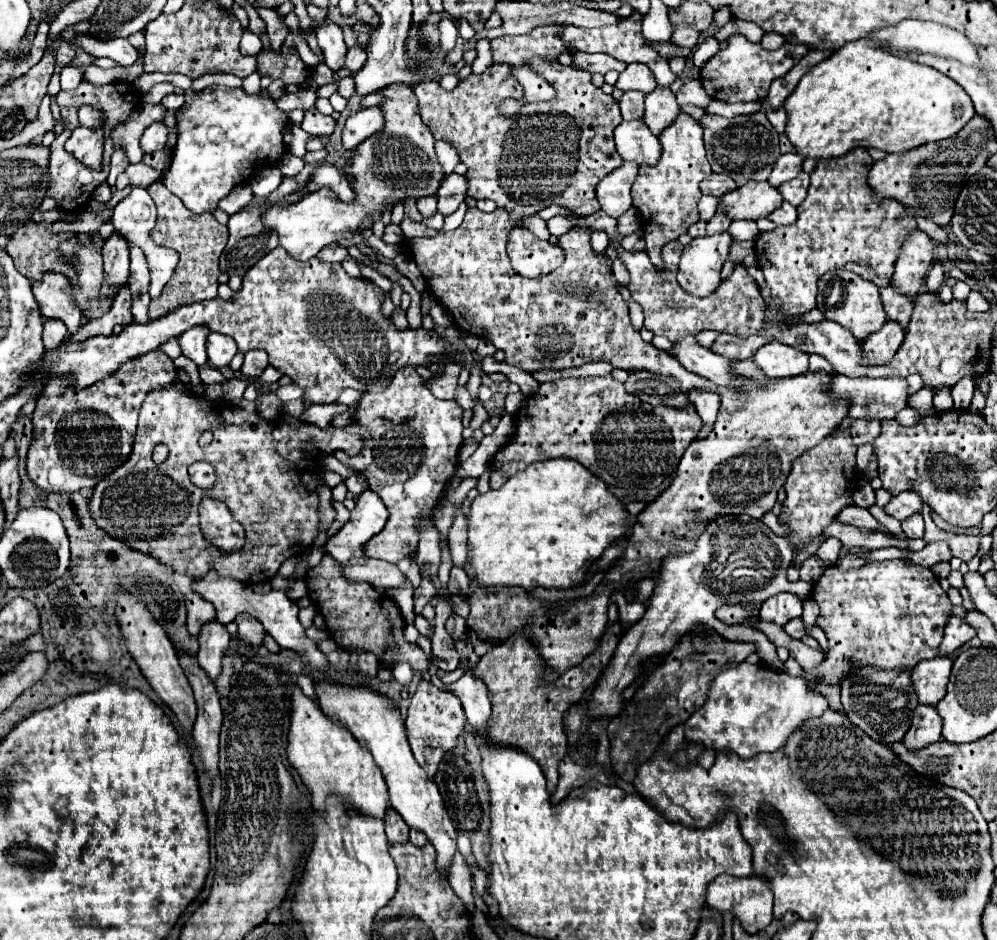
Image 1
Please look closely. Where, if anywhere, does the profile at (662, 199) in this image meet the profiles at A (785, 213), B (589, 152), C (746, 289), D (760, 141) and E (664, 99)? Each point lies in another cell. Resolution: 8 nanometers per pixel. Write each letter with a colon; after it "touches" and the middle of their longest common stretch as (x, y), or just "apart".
A: apart
B: apart
C: touches (661, 256)
D: touches (704, 146)
E: touches (668, 124)

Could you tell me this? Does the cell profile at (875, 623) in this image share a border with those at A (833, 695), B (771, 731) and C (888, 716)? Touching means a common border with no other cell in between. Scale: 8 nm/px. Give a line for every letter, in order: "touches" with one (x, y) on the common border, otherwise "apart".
A: touches (826, 684)
B: touches (807, 685)
C: touches (873, 666)

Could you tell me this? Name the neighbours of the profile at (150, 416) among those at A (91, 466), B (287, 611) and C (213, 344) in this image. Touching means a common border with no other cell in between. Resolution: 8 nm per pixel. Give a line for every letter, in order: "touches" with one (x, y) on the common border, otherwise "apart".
A: touches (134, 431)
B: touches (222, 576)
C: apart

